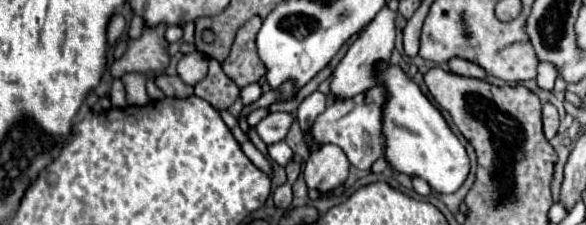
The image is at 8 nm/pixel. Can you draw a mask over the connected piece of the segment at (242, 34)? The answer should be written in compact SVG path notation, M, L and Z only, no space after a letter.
M253 16L249 22L245 22L237 30L229 56L221 64L225 76L231 78L239 88L259 82L259 78L265 74L265 68L261 68L261 60L257 60L257 50L253 44L257 28L261 28L259 16Z

